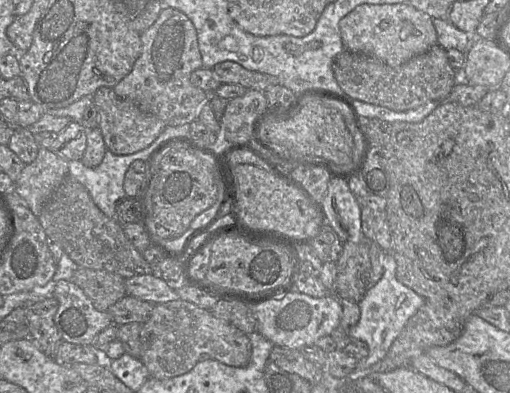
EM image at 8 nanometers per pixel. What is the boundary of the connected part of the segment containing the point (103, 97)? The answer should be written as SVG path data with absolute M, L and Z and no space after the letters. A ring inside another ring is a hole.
M101 87L93 95L98 111L99 128L106 148L115 155L130 155L149 147L166 125L157 117L141 111L134 103L121 99L113 88Z

